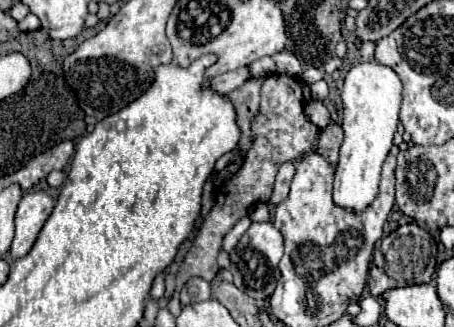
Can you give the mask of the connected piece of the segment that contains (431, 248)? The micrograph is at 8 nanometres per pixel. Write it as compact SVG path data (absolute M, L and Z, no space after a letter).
M413 222L403 224L381 240L381 246L373 256L373 266L369 270L371 296L381 296L385 290L401 286L429 284L433 280L435 266L437 266L437 242L431 238L431 234Z

